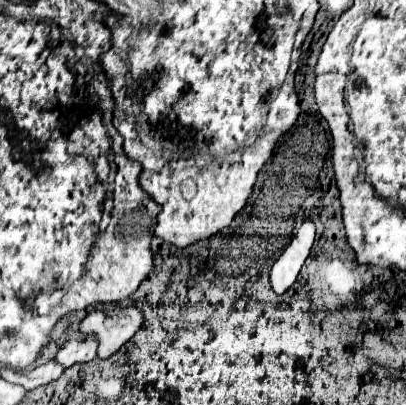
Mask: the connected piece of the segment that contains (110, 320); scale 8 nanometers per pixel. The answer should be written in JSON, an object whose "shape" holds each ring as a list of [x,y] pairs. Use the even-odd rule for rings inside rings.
{"shape":[[[118,307],[100,311],[94,309],[80,323],[82,337],[94,337],[98,341],[96,355],[98,359],[108,359],[114,355],[124,343],[132,339],[132,335],[142,325],[142,313],[136,307]]]}

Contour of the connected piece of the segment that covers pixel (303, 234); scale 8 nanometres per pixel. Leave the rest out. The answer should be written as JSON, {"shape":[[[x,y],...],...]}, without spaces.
{"shape":[[[308,219],[300,225],[300,229],[292,237],[290,245],[284,249],[284,253],[278,257],[278,261],[272,265],[270,281],[272,281],[274,293],[282,295],[296,283],[296,277],[314,245],[314,237],[316,237],[314,223]]]}

